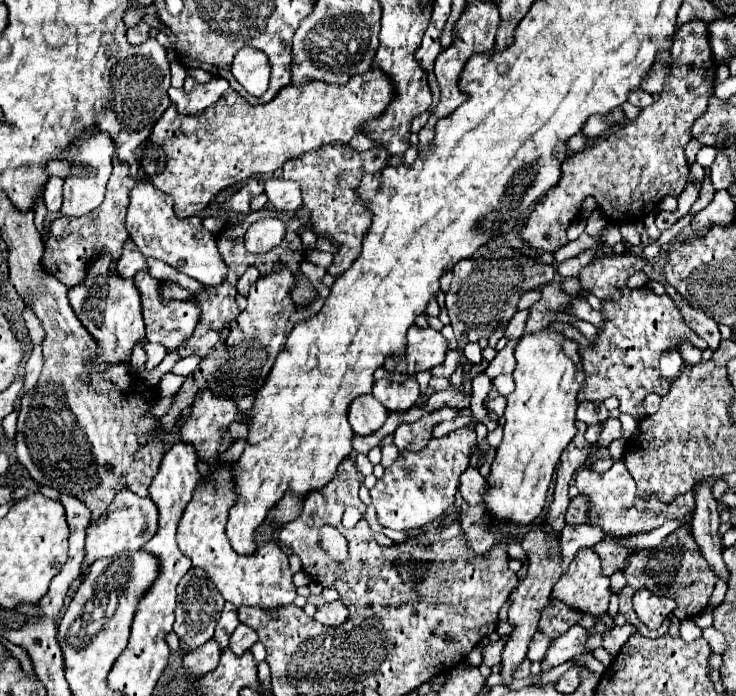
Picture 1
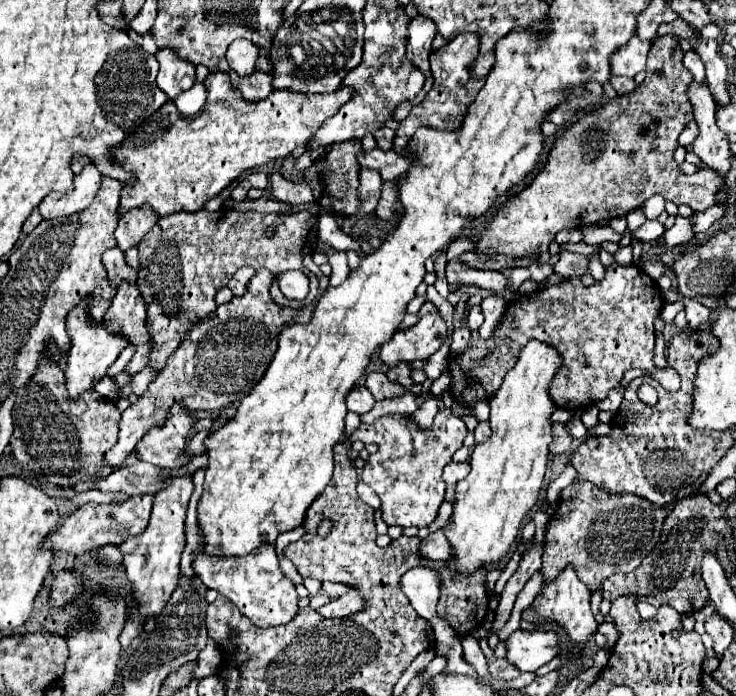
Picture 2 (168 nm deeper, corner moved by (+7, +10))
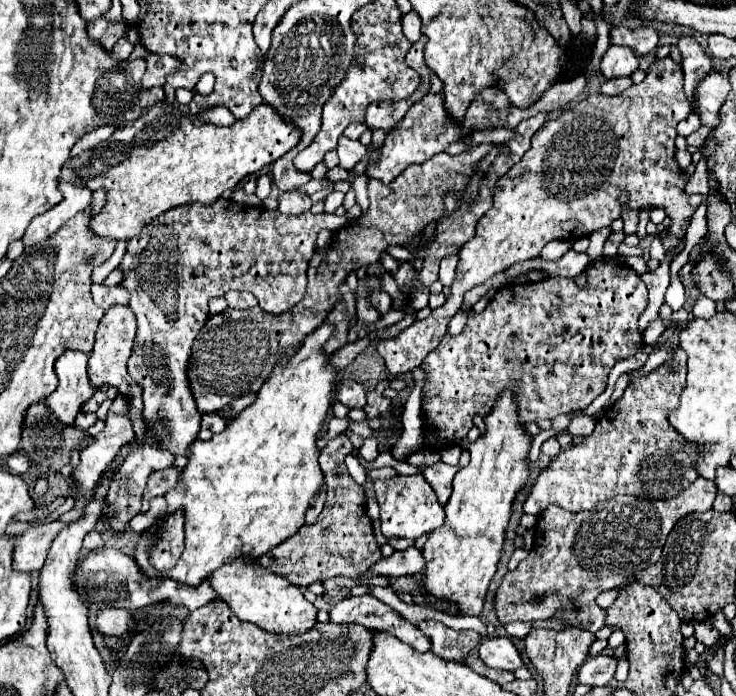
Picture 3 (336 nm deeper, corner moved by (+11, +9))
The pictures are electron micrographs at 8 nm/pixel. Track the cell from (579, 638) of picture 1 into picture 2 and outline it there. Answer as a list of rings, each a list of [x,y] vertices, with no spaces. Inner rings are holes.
[[[517,630],[507,638],[505,646],[505,660],[509,664],[513,664],[521,672],[535,672],[539,666],[557,656],[559,636],[553,630]]]

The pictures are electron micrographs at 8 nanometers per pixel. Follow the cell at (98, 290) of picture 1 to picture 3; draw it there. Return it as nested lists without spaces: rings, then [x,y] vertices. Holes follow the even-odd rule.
[[[67,349],[55,363],[59,385],[47,397],[47,407],[51,407],[55,417],[65,425],[71,425],[75,421],[81,405],[87,403],[95,393],[95,387],[91,385],[87,373],[89,355],[91,353]]]

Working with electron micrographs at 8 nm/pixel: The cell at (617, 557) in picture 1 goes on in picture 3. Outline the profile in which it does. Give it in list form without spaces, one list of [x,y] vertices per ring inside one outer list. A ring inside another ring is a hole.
[[[699,477],[677,499],[669,499],[669,501],[649,501],[649,499],[619,495],[615,499],[599,503],[597,507],[593,507],[589,511],[579,511],[579,513],[565,511],[563,507],[559,507],[555,503],[549,505],[537,519],[533,549],[529,551],[527,559],[519,563],[519,567],[515,571],[509,571],[505,575],[501,587],[495,595],[497,617],[501,619],[501,623],[537,621],[537,619],[549,619],[549,617],[557,615],[559,611],[563,611],[561,617],[565,621],[583,623],[583,627],[591,633],[599,631],[605,625],[607,615],[601,607],[597,607],[595,597],[601,591],[619,587],[629,575],[637,575],[645,567],[653,565],[659,559],[665,539],[667,539],[669,531],[673,529],[673,525],[677,523],[677,519],[681,519],[681,515],[687,515],[689,511],[709,509],[713,505],[715,493],[717,493],[717,487],[711,481]],[[573,605],[577,605],[581,613],[575,613]]]

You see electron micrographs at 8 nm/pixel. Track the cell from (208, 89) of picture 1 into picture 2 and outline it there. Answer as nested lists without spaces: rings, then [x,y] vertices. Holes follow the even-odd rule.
[[[161,50],[157,54],[161,70],[157,74],[157,86],[169,96],[177,98],[181,92],[189,90],[195,84],[195,64],[179,58],[173,50]]]

